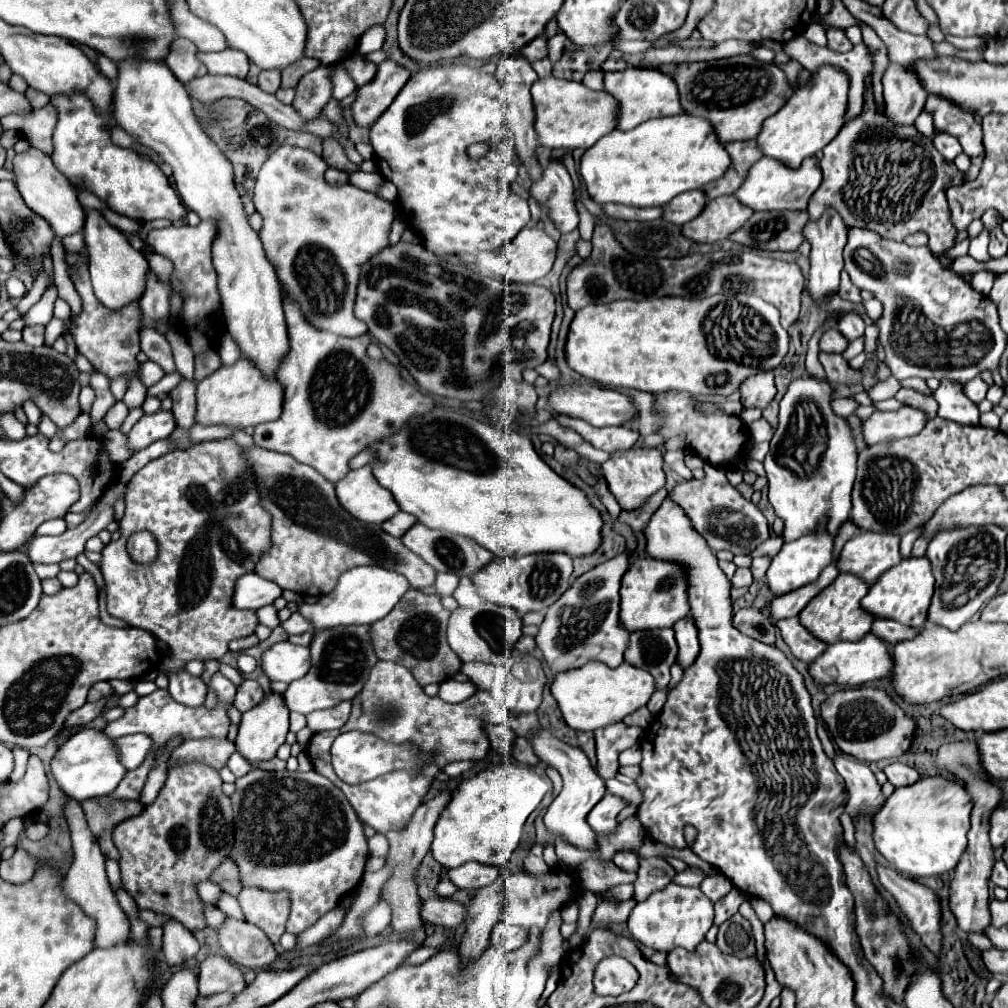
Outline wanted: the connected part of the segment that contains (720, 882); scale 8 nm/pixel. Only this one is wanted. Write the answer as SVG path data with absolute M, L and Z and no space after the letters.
M716 873L716 875L708 875L708 877L702 881L700 889L708 895L710 901L718 901L720 897L724 897L724 895L732 889L732 883L730 883L724 875Z

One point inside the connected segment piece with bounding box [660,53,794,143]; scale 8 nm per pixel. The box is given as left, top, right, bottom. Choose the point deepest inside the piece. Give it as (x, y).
(736, 94)

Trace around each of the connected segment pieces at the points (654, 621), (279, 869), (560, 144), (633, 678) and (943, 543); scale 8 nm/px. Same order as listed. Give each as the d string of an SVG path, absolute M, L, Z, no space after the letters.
M652 557L630 563L620 589L620 623L628 633L672 627L676 619L690 613L688 593L684 591L680 571L682 567L676 567L676 563L656 563Z
M252 769L244 777L236 779L236 793L230 797L234 807L236 843L232 859L238 863L244 885L264 887L268 891L286 889L292 901L292 913L286 923L286 931L292 935L312 927L324 913L334 909L346 895L354 893L362 881L364 865L370 855L368 839L364 835L362 821L344 797L344 793L318 775L316 771L262 771Z
M554 75L538 79L532 85L532 99L536 107L534 129L540 145L546 149L590 149L602 135L614 131L618 103L606 91L592 91L578 81L558 79Z
M590 661L578 669L556 673L550 691L558 701L558 707L564 715L564 721L576 731L596 731L600 727L614 725L622 721L626 715L644 707L652 693L656 691L656 681L648 671L634 667L630 663L622 663L616 669L600 661Z
M968 525L940 531L928 545L928 559L936 577L932 605L928 609L928 623L942 625L956 631L972 619L998 591L1006 573L1006 529L998 525Z

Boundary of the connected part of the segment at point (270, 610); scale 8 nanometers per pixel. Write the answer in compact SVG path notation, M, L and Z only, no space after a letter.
M266 605L266 607L262 607L262 609L258 609L258 611L256 611L258 621L260 621L262 625L270 627L270 629L274 629L274 627L278 627L278 625L280 625L280 621L278 621L278 615L276 615L276 613L278 613L278 611L276 611L272 605Z

